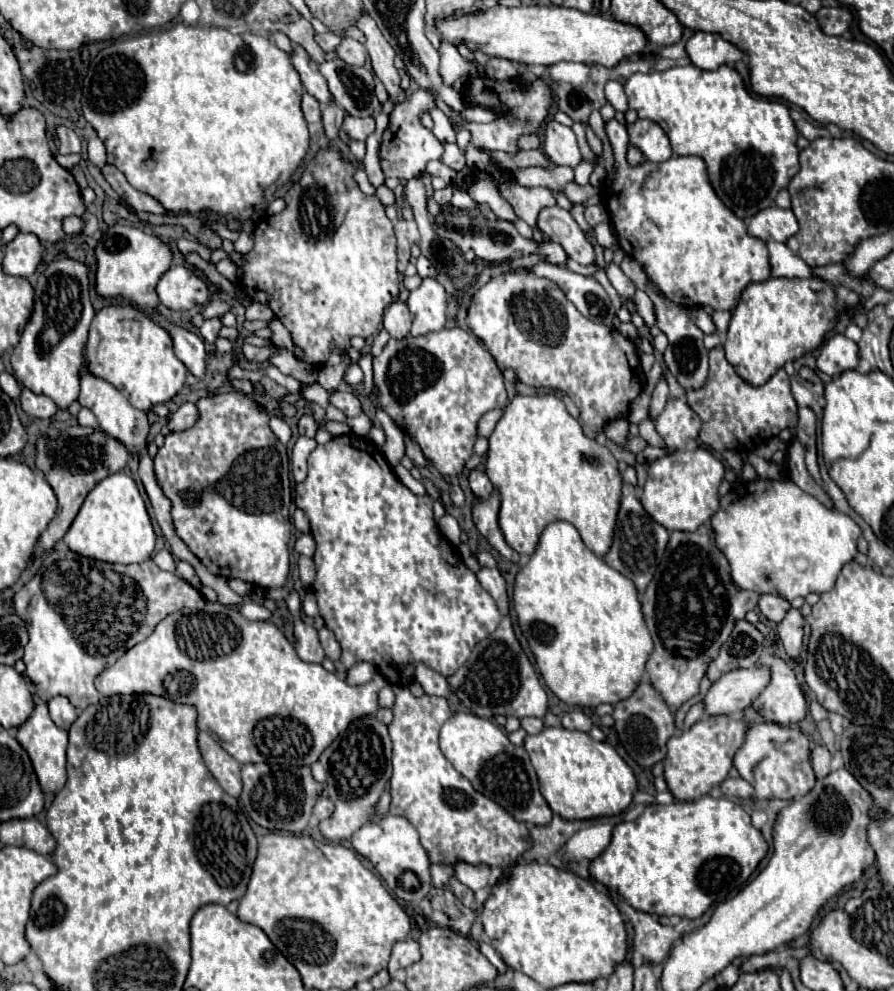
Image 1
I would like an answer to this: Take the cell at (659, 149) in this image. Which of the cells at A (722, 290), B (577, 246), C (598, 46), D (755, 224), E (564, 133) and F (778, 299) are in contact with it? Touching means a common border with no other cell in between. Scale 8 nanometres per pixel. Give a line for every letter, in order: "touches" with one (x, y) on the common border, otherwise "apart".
A: touches (661, 161)
B: apart
C: apart
D: apart
E: apart
F: apart

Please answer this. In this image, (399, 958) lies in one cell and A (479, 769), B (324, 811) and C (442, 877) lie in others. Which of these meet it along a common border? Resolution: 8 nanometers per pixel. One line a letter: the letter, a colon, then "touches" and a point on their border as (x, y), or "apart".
A: apart
B: apart
C: apart

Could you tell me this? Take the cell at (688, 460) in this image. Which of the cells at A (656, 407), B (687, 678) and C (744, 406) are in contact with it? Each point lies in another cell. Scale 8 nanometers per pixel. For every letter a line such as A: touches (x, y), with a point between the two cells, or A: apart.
A: apart
B: touches (689, 531)
C: touches (706, 446)

